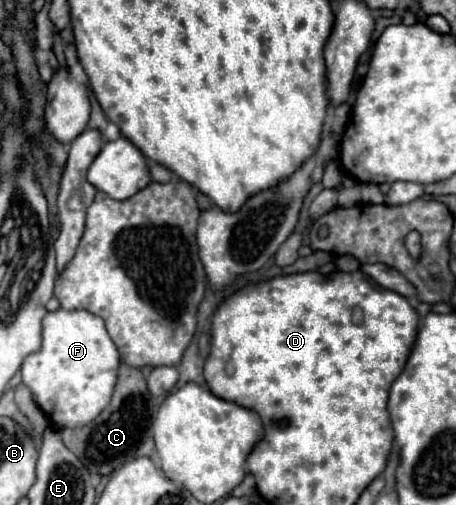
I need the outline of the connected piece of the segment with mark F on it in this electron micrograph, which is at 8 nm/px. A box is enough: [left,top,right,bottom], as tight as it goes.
[21,308,119,428]

